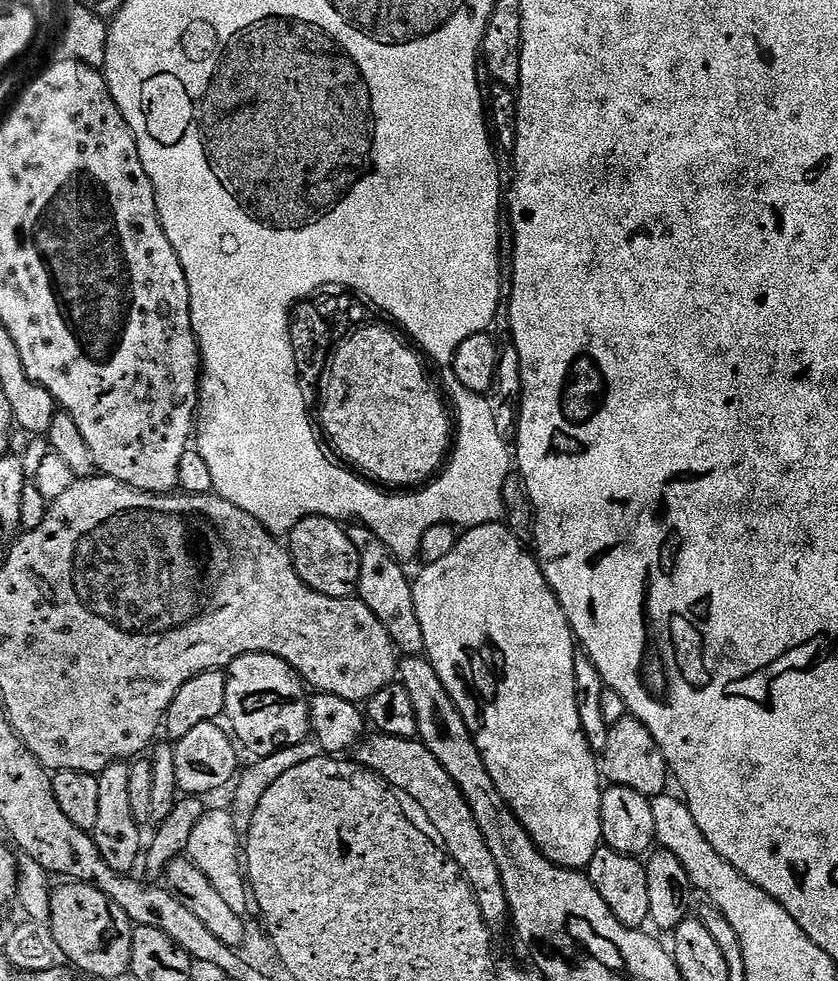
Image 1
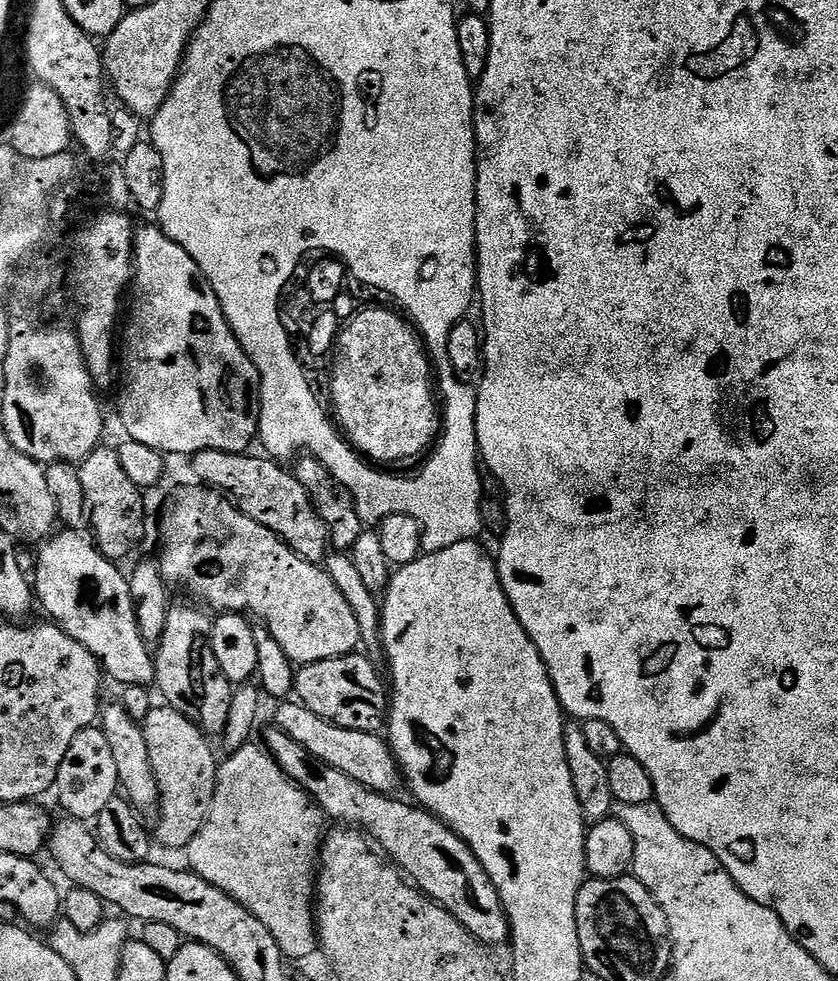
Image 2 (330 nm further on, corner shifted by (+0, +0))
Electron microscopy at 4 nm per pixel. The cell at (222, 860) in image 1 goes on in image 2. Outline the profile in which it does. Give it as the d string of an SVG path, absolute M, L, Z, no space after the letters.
M247 743L244 748L229 755L224 760L225 764L223 761L219 765L210 814L186 849L187 867L210 886L220 888L234 902L248 908L254 918L270 930L285 961L293 962L318 948L314 901L320 845L326 835L326 817L308 793L289 780L271 755L257 744Z

